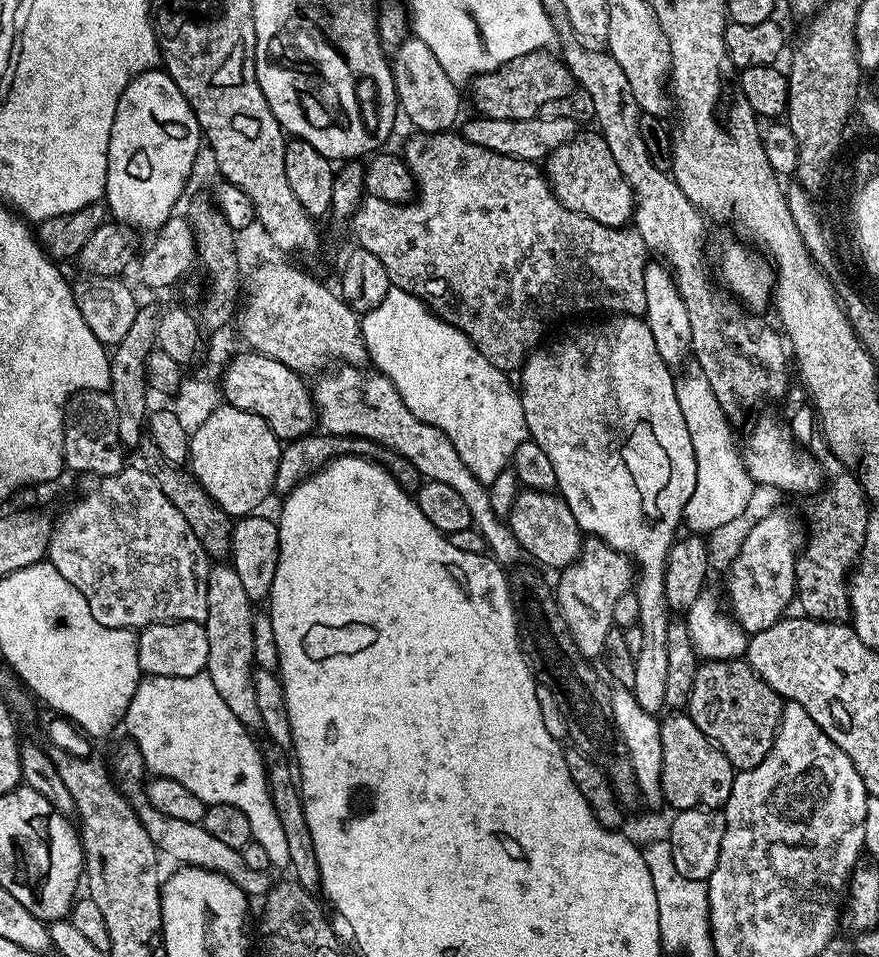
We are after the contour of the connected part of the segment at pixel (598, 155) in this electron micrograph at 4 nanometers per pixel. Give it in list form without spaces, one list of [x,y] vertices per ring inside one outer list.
[[[595,131],[583,132],[555,148],[543,161],[542,171],[562,206],[594,218],[594,222],[607,228],[623,228],[634,216],[630,186],[622,170],[618,170],[618,162],[614,162],[614,154],[610,154],[610,146],[606,146],[603,136]]]

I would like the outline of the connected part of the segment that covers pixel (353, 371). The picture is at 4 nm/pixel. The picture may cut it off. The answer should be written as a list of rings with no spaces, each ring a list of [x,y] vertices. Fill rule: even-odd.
[[[341,363],[329,367],[316,388],[314,384],[319,427],[324,427],[321,429],[329,436],[361,436],[380,448],[394,450],[402,454],[402,458],[414,462],[424,480],[446,482],[446,486],[458,490],[458,494],[462,494],[462,502],[466,502],[466,507],[470,509],[472,527],[482,534],[492,559],[501,566],[515,565],[519,561],[516,559],[522,556],[518,538],[514,538],[501,516],[494,514],[486,485],[478,482],[478,478],[470,474],[466,462],[458,458],[454,442],[450,442],[442,430],[414,418],[414,414],[406,410],[406,402],[402,402],[394,386],[382,373],[375,370],[367,372],[366,369],[364,366]]]

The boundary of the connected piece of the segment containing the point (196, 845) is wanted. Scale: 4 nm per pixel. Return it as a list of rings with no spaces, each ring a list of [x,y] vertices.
[[[147,800],[141,801],[140,804],[135,807],[138,818],[142,822],[146,834],[150,835],[150,840],[154,842],[161,855],[176,860],[175,863],[182,866],[206,868],[214,872],[221,872],[224,876],[230,877],[250,898],[255,898],[255,896],[262,898],[268,894],[274,883],[274,878],[271,878],[272,874],[269,871],[250,869],[250,866],[243,861],[240,850],[223,843],[219,838],[215,838],[201,823],[196,824],[169,818],[150,806]]]

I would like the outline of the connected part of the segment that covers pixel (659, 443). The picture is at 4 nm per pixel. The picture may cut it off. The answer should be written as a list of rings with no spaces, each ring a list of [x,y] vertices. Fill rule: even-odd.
[[[612,314],[601,324],[592,324],[557,344],[545,343],[537,347],[524,362],[524,367],[519,369],[518,391],[522,410],[526,414],[526,426],[531,439],[546,450],[546,458],[550,458],[554,466],[554,478],[559,495],[564,497],[566,506],[570,506],[570,514],[578,522],[581,533],[592,538],[605,540],[615,552],[622,552],[638,565],[638,575],[634,580],[634,591],[638,598],[638,612],[640,618],[638,627],[642,630],[642,650],[636,655],[634,662],[634,686],[631,688],[638,706],[647,712],[659,713],[663,709],[664,695],[666,694],[666,664],[667,664],[667,628],[670,621],[670,609],[666,602],[666,586],[664,585],[664,567],[668,551],[671,550],[677,539],[676,527],[681,527],[684,518],[684,507],[690,502],[690,494],[694,494],[696,481],[696,463],[694,462],[694,446],[690,443],[690,430],[686,430],[686,421],[682,418],[682,409],[678,406],[676,397],[676,380],[672,376],[673,369],[665,364],[662,354],[658,354],[658,346],[654,346],[654,334],[650,334],[648,323],[638,316],[625,316]]]

